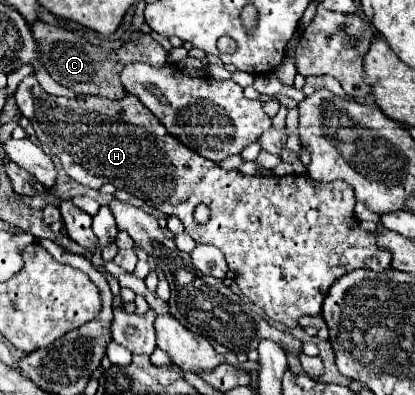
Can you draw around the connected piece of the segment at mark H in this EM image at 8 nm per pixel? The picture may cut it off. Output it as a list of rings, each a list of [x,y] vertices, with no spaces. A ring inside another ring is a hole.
[[[26,76],[18,90],[16,90],[16,104],[18,104],[18,110],[24,118],[28,118],[36,130],[36,138],[40,140],[42,146],[48,146],[52,150],[52,154],[56,154],[60,160],[62,160],[62,166],[66,170],[66,174],[70,178],[74,178],[76,182],[80,182],[82,186],[86,188],[100,188],[104,184],[114,184],[116,188],[122,188],[126,192],[130,192],[132,196],[138,196],[140,200],[144,200],[148,206],[160,210],[162,214],[168,214],[168,216],[178,216],[184,224],[184,232],[196,242],[196,244],[210,244],[210,246],[216,246],[218,250],[224,252],[226,256],[226,262],[230,266],[230,270],[236,270],[240,272],[236,276],[236,284],[240,286],[242,294],[246,294],[254,304],[258,304],[260,308],[264,308],[264,312],[268,314],[268,318],[272,318],[274,322],[280,322],[288,328],[294,328],[298,324],[298,318],[304,316],[304,314],[310,314],[310,316],[316,316],[320,314],[322,310],[322,300],[324,300],[324,292],[328,292],[328,288],[344,274],[352,272],[352,270],[358,270],[358,268],[366,268],[366,270],[374,270],[374,272],[382,272],[390,266],[390,254],[386,250],[380,250],[376,246],[376,236],[362,230],[362,228],[352,228],[350,222],[354,220],[354,204],[356,204],[356,198],[354,198],[354,190],[346,184],[346,182],[326,182],[326,184],[318,184],[316,188],[312,186],[310,178],[306,176],[296,176],[296,174],[290,174],[290,176],[284,176],[284,178],[278,178],[278,176],[246,176],[246,174],[240,174],[236,170],[224,170],[220,166],[216,166],[214,162],[202,158],[200,154],[196,154],[194,150],[190,150],[188,146],[184,146],[182,142],[178,142],[178,138],[174,138],[172,134],[168,134],[166,128],[162,128],[162,124],[158,124],[158,118],[154,114],[150,114],[150,110],[146,110],[146,106],[132,94],[124,94],[122,100],[108,100],[108,98],[102,98],[102,96],[76,96],[76,98],[54,98],[46,92],[42,92],[42,86],[34,80],[34,76]],[[204,202],[208,208],[210,208],[210,220],[206,224],[198,224],[194,220],[194,208]]]

